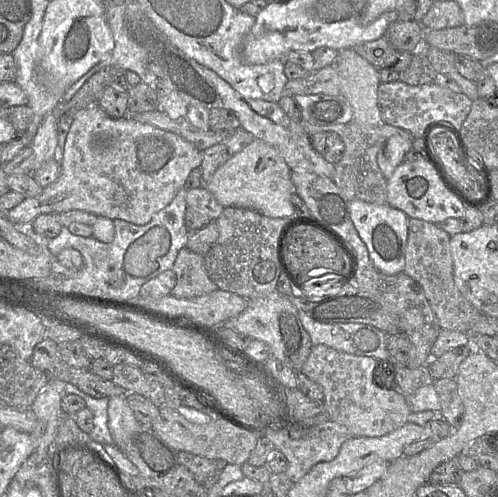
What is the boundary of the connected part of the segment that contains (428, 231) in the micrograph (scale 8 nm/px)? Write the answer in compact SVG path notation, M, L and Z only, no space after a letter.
M409 218L403 272L420 284L441 329L470 334L471 325L481 312L461 294L455 285L453 260L449 247L450 237L437 224Z

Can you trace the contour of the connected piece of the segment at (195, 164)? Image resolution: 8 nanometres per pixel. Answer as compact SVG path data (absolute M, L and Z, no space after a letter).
M93 104L80 110L71 122L69 130L66 134L65 145L63 149L63 158L60 163L60 175L57 180L44 187L40 195L36 197L25 198L16 207L10 209L5 214L5 216L15 226L29 226L31 225L32 221L40 214L82 210L95 214L96 216L107 217L111 220L125 220L132 224L142 226L149 223L154 214L163 209L173 200L176 193L184 187L185 180L187 179L189 173L194 168L200 168L202 160L202 152L197 149L192 143L183 139L181 136L149 124L137 122L129 118L127 115L122 118L111 118L100 108L98 104Z

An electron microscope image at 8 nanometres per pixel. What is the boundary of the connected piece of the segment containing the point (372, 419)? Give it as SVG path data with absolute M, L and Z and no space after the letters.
M323 344L312 345L301 371L323 390L323 406L327 419L347 427L355 437L378 437L407 423L412 413L398 389L383 389L373 382L378 360L345 353Z

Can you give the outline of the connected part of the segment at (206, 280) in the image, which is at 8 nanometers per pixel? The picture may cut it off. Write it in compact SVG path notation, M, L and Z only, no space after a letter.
M187 247L179 251L172 270L177 280L170 294L176 298L199 297L218 289L207 274L204 256Z

